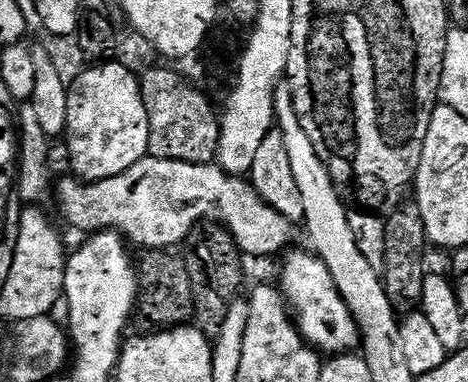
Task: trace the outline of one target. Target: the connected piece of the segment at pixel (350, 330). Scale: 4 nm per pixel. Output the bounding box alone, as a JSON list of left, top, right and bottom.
[277,252,361,355]

